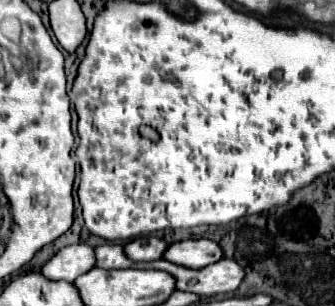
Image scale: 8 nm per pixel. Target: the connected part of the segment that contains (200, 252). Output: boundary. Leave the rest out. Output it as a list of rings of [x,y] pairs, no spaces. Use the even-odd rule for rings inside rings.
[[[197,238],[197,240],[181,240],[163,252],[163,260],[175,262],[179,266],[187,268],[199,268],[207,266],[211,262],[219,262],[223,258],[223,250],[219,248],[217,242],[207,240],[207,238]]]

